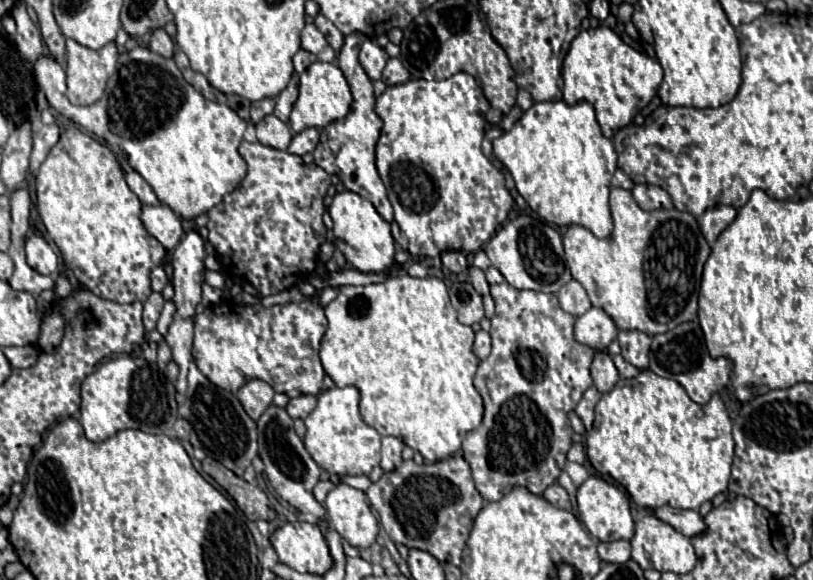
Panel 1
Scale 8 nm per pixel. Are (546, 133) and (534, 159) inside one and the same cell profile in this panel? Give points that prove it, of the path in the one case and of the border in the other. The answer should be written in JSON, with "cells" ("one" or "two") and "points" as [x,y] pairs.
{"cells":"one","points":[[537,146]]}

